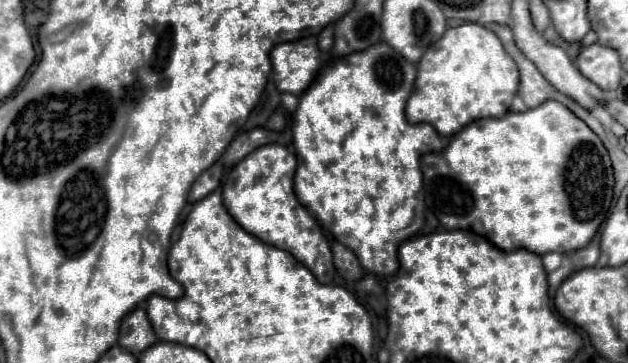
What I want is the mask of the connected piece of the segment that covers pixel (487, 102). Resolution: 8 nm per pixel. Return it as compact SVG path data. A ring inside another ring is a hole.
M464 23L460 27L448 29L442 39L432 43L424 57L420 59L416 87L406 103L406 119L416 123L430 123L440 135L452 137L464 125L484 117L504 117L512 105L512 97L518 91L518 67L512 57L504 51L500 39L478 23Z

